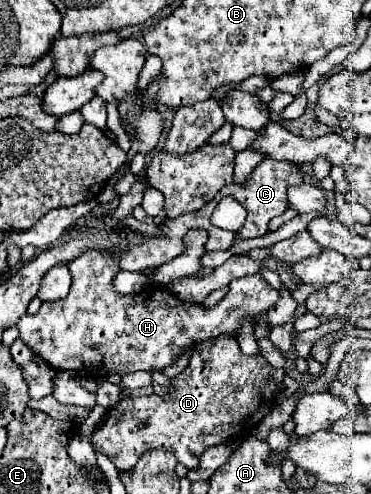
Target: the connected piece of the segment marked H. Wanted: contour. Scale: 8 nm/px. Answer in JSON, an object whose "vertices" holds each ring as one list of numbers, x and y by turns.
{"vertices":[[88,251,72,265,70,293,62,301,42,303,36,315,24,315,16,323,20,339,52,369,90,371,100,379,112,371,126,375,130,371,164,369,174,363,188,347,218,337,222,333,238,335,238,319,266,313,278,299,278,291,262,275,240,277,232,281,228,295,214,307,188,305,174,297,166,287,148,287,142,293,122,295,112,289,112,279,120,271,118,257,110,253]]}

